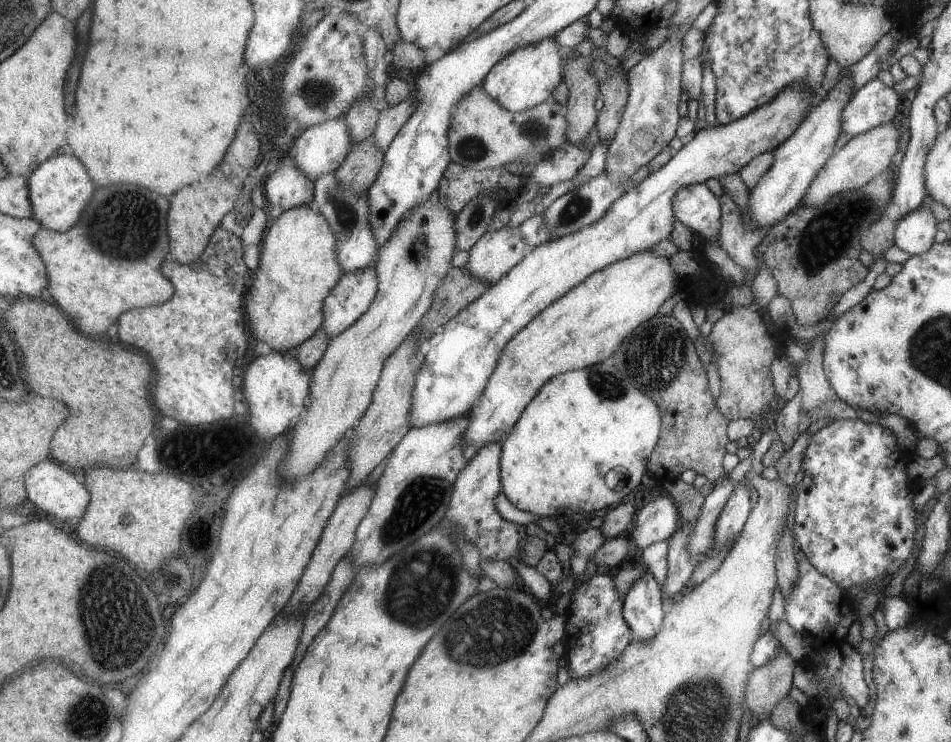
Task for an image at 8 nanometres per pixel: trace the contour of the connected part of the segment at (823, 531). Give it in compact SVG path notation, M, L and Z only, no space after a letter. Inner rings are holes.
M858 418L834 419L810 436L799 466L804 476L795 485L793 532L800 551L813 568L845 590L854 593L859 584L871 581L881 581L880 590L891 586L887 578L911 554L915 510L911 508L913 492L907 490L903 466L895 448L895 435L879 424L868 424Z

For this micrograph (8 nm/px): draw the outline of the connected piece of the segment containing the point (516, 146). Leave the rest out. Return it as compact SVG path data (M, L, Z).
M477 85L467 96L460 100L449 129L450 153L452 160L463 166L477 170L502 167L507 162L524 162L531 155L543 155L556 151L568 140L568 106L557 100L547 100L532 109L513 112L503 108L486 90L484 85Z

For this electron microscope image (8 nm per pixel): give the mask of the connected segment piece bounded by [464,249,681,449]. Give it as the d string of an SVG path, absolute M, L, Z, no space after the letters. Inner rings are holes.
M649 249L597 271L579 286L572 288L563 298L548 306L505 347L482 399L469 412L470 423L464 436L465 447L471 443L480 449L486 444L496 443L499 439L504 441L529 403L553 377L589 368L613 357L625 338L631 336L641 324L659 315L661 306L675 294L681 293L678 277L671 266L670 256L659 255Z

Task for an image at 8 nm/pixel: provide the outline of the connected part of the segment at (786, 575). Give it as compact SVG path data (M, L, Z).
M787 527L782 529L776 546L776 584L785 598L798 580L798 570L793 553L793 540Z

